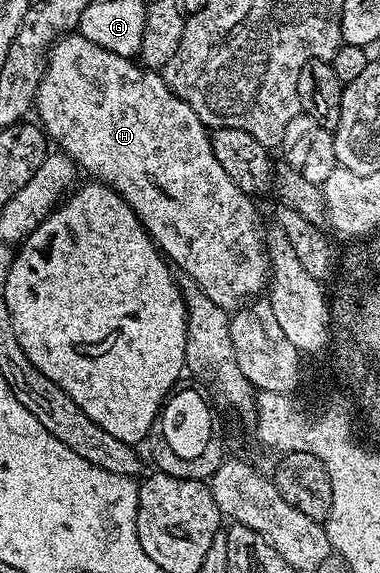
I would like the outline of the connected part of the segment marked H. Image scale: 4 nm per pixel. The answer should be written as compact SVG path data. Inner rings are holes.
M69 34L60 37L46 53L44 73L36 91L34 112L35 115L40 115L38 123L44 129L45 136L59 151L63 152L65 156L71 157L83 171L85 168L90 175L97 176L95 179L99 183L108 185L132 207L134 214L144 223L144 229L152 235L152 241L156 247L177 269L181 268L179 271L183 275L190 277L200 287L202 294L206 294L206 298L210 298L210 302L214 302L214 306L225 310L235 310L249 303L253 298L259 297L265 291L270 280L268 249L265 237L263 235L260 237L260 224L256 221L256 208L252 205L255 204L253 197L247 196L245 192L238 190L238 186L234 186L234 182L230 182L226 170L222 170L218 158L214 158L214 150L210 146L209 129L205 128L203 122L198 118L198 114L194 114L194 110L190 110L190 106L186 102L182 102L182 98L178 98L178 94L174 94L170 90L163 75L159 71L149 70L139 63L136 63L137 65L132 63L136 62L133 62L129 57L110 54L110 50L102 50L102 46L94 46L94 42L90 42L90 38L85 36Z

